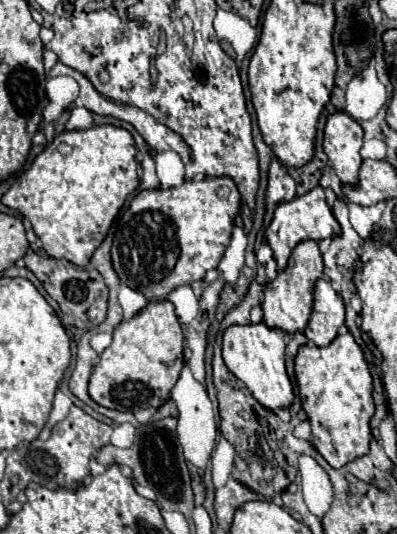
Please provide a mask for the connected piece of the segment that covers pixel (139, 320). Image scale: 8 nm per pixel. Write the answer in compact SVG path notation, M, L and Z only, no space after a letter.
M151 301L145 309L141 309L129 321L121 321L113 331L113 343L101 353L99 363L95 365L89 381L89 395L103 407L117 411L137 413L143 407L159 407L171 395L173 385L183 369L183 331L175 315L175 307L171 301Z

